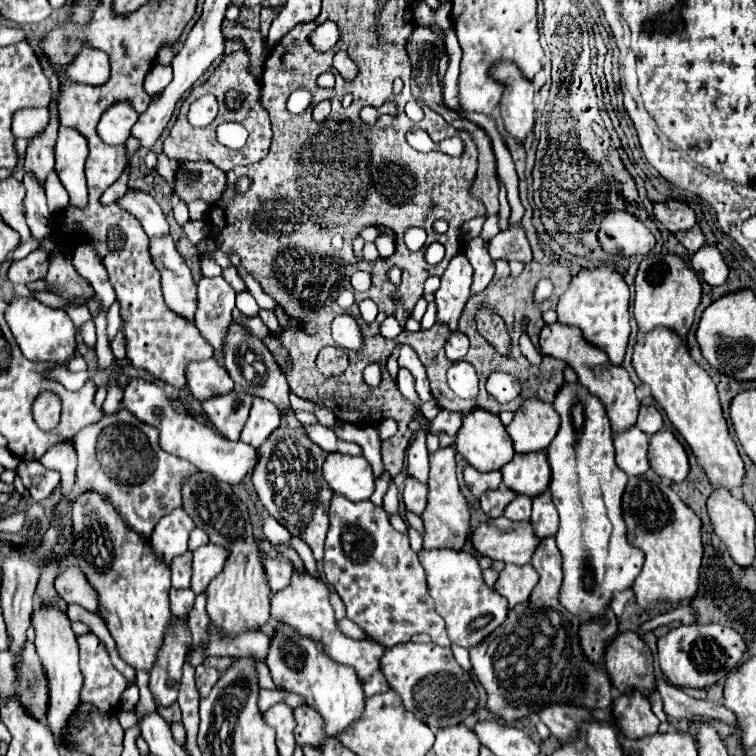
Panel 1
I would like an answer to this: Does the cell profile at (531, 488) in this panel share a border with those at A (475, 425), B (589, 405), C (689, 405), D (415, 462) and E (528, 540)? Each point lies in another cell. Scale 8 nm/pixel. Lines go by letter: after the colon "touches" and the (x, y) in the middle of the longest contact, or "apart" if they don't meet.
A: touches (507, 462)
B: touches (549, 469)
C: apart
D: apart
E: apart

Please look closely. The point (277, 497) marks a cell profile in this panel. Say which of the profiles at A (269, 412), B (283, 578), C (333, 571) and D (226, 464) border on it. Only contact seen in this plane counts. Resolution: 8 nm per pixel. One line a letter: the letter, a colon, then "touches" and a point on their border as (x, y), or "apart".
A: touches (269, 435)
B: apart
C: touches (327, 528)
D: touches (254, 464)

